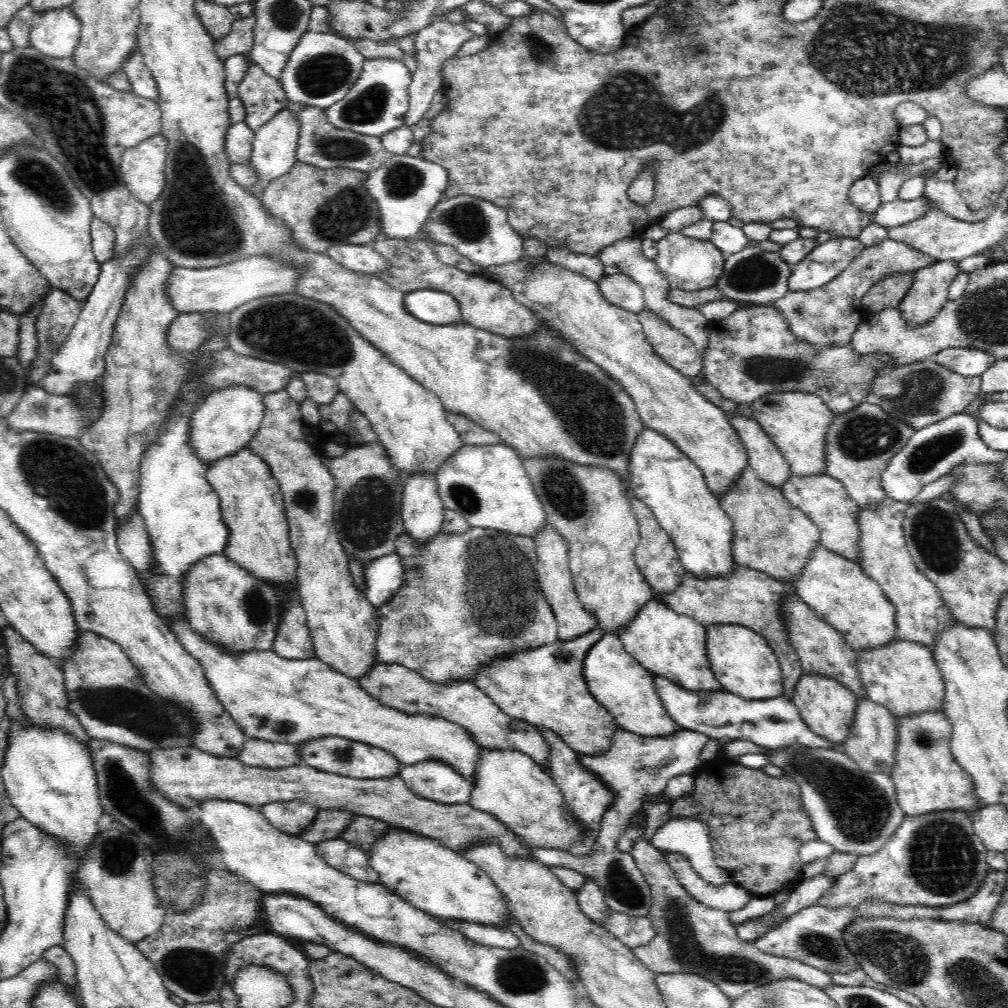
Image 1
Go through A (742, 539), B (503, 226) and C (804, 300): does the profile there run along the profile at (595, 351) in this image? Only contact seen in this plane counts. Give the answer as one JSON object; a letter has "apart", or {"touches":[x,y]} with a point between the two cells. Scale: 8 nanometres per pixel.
{"A":{"touches":[733,480]},"B":{"touches":[504,264]},"C":"apart"}

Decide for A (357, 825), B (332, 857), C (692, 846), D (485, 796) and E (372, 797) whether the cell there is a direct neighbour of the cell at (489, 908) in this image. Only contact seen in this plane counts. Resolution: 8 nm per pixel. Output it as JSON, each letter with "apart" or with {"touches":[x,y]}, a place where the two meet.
{"A":{"touches":[377,837]},"B":{"touches":[373,868]},"C":"apart","D":"apart","E":{"touches":[426,836]}}

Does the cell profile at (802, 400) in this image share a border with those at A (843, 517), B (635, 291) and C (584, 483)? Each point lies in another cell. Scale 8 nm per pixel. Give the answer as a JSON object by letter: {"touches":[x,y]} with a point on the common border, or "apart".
{"A":{"touches":[807,473]},"B":"apart","C":"apart"}

